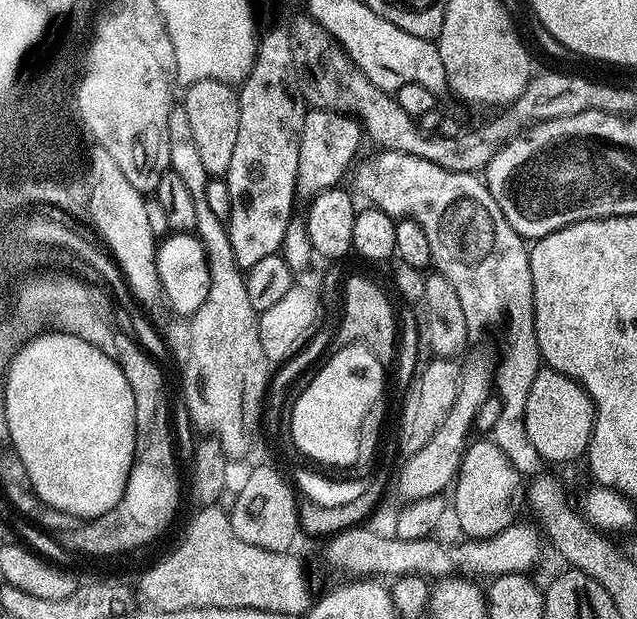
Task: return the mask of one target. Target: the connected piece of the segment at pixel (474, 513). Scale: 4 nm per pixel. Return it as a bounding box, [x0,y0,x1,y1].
[451,438,527,540]

